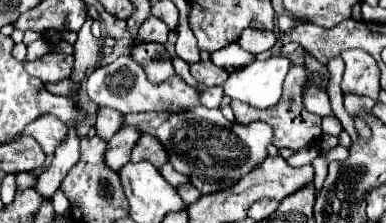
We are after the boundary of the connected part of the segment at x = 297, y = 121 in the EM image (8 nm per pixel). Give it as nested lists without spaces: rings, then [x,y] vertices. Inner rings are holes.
[[[294,65],[294,67],[288,71],[288,75],[286,75],[282,99],[280,99],[276,105],[272,105],[272,107],[268,107],[267,109],[256,109],[247,103],[232,99],[230,107],[232,107],[232,111],[234,111],[235,120],[240,121],[240,123],[266,121],[266,123],[272,127],[272,131],[274,131],[274,145],[276,145],[278,149],[288,147],[288,149],[292,149],[292,151],[298,151],[298,149],[302,149],[302,147],[306,147],[306,145],[316,143],[316,141],[320,139],[320,135],[322,135],[320,117],[308,113],[308,111],[304,109],[304,105],[302,105],[302,85],[304,85],[304,79],[306,79],[304,69],[298,67],[298,65]]]

